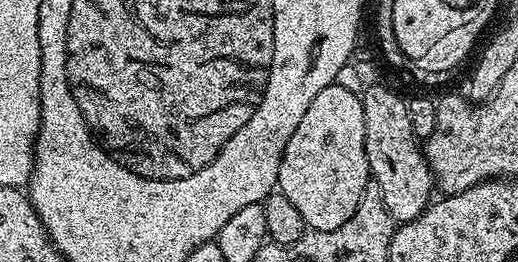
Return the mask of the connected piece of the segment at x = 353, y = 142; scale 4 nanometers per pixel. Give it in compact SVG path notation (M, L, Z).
M335 84L322 88L310 108L302 115L298 128L294 128L294 136L286 144L282 152L282 160L278 168L278 190L298 208L305 227L312 232L330 232L334 228L342 228L350 216L358 208L362 200L362 192L366 192L370 175L366 160L366 120L362 116L361 95L350 92Z

